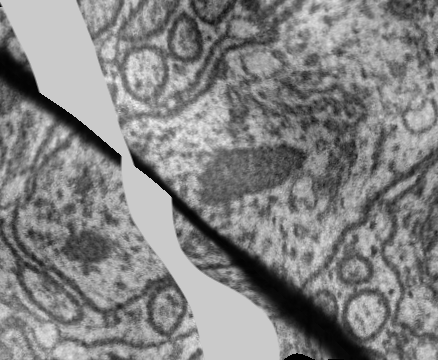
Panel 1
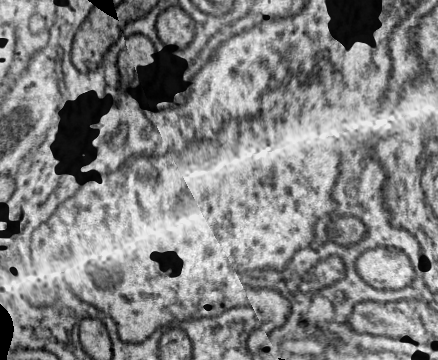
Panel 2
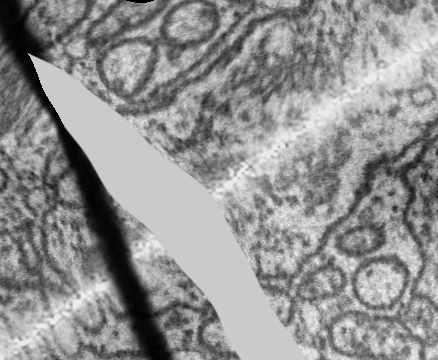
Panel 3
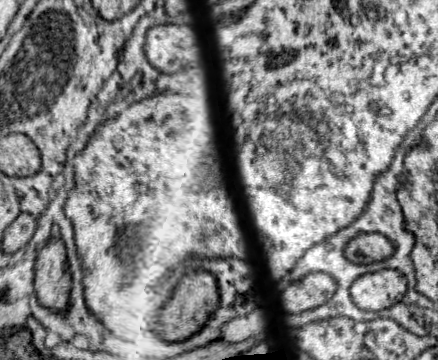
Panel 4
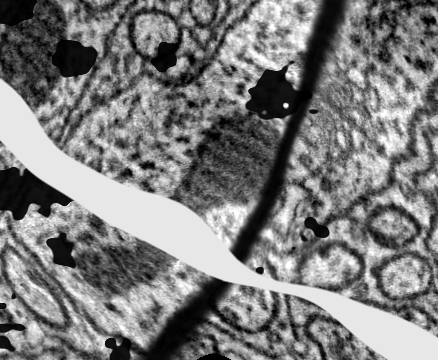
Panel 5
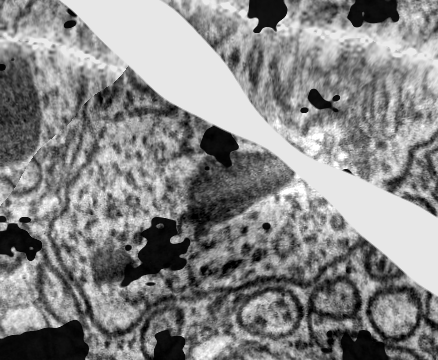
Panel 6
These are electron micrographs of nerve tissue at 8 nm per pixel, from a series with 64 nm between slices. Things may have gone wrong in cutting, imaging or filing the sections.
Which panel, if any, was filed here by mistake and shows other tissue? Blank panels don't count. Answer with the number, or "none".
none

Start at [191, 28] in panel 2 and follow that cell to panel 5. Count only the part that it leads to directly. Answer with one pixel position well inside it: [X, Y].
[204, 4]

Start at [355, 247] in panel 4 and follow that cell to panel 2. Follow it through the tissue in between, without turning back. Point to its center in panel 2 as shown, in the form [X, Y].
[346, 231]

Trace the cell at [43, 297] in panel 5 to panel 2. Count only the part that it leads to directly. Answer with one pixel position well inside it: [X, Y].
[94, 338]

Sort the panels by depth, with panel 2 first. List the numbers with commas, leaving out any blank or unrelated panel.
2, 3, 1, 6, 4, 5

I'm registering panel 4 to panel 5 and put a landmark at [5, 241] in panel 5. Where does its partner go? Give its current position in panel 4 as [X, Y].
[55, 219]

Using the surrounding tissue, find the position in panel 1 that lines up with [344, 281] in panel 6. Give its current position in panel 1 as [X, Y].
[325, 294]

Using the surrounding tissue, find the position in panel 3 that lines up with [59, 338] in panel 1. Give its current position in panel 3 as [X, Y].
[79, 339]

